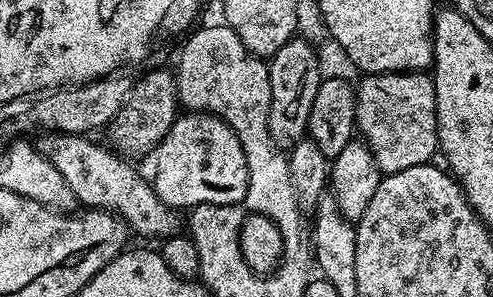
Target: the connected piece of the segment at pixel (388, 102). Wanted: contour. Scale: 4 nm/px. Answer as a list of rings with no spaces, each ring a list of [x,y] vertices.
[[[399,72],[397,74],[368,74],[357,83],[356,116],[354,125],[361,141],[372,152],[376,164],[383,175],[404,172],[404,168],[425,166],[431,161],[433,154],[439,153],[438,117],[436,116],[436,92],[434,80],[426,72]]]

